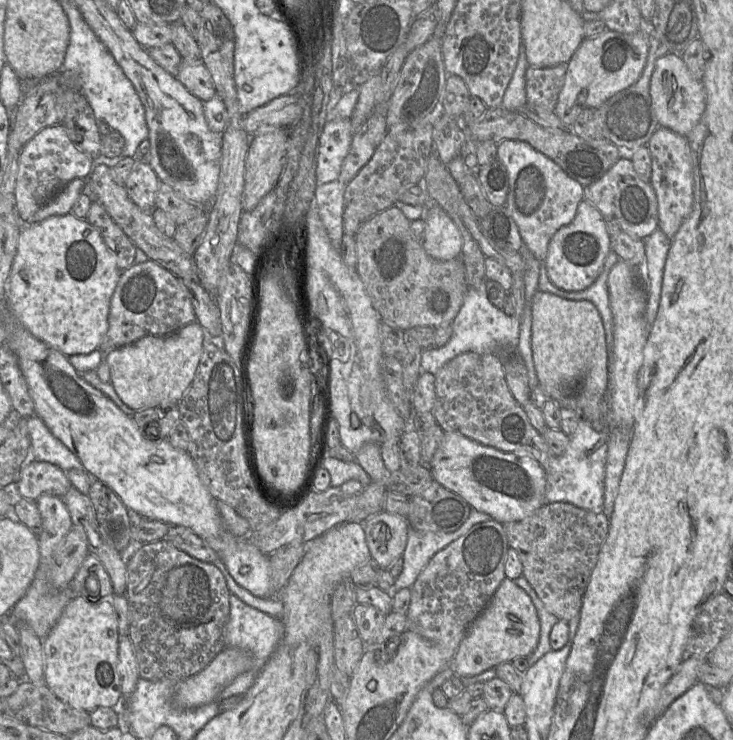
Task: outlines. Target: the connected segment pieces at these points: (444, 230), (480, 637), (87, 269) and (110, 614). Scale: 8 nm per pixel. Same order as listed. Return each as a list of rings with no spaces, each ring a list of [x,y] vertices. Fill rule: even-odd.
[[[437,204],[425,209],[424,235],[421,244],[426,253],[437,260],[460,258],[463,239],[451,217]]]
[[[505,577],[487,606],[469,626],[449,666],[459,677],[478,675],[517,657],[528,657],[536,649],[539,635],[540,622],[530,597]]]
[[[71,213],[23,225],[7,285],[7,304],[14,319],[35,338],[69,357],[98,349],[108,330],[110,301],[120,270],[115,254],[106,246],[99,230]]]
[[[74,597],[42,641],[44,683],[69,706],[91,712],[96,708],[118,708],[122,704],[118,672],[119,633],[110,599],[90,602]]]

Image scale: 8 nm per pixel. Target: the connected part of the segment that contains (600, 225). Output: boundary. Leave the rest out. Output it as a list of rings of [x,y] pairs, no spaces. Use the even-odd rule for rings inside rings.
[[[583,199],[571,223],[561,227],[552,237],[545,260],[551,282],[565,291],[582,291],[600,275],[605,259],[611,250],[611,237],[600,211]]]

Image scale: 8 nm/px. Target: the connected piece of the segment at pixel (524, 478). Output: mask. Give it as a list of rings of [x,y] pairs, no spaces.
[[[445,432],[430,470],[436,482],[500,523],[523,520],[546,504],[546,471],[532,456],[505,452],[457,432]]]

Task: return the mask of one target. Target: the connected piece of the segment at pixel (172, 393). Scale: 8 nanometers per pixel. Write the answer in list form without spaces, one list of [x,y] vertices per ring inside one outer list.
[[[195,321],[168,336],[144,336],[132,344],[111,349],[104,355],[104,361],[110,369],[110,383],[120,399],[135,411],[157,406],[178,405],[193,381],[200,361],[204,339],[205,330]]]

